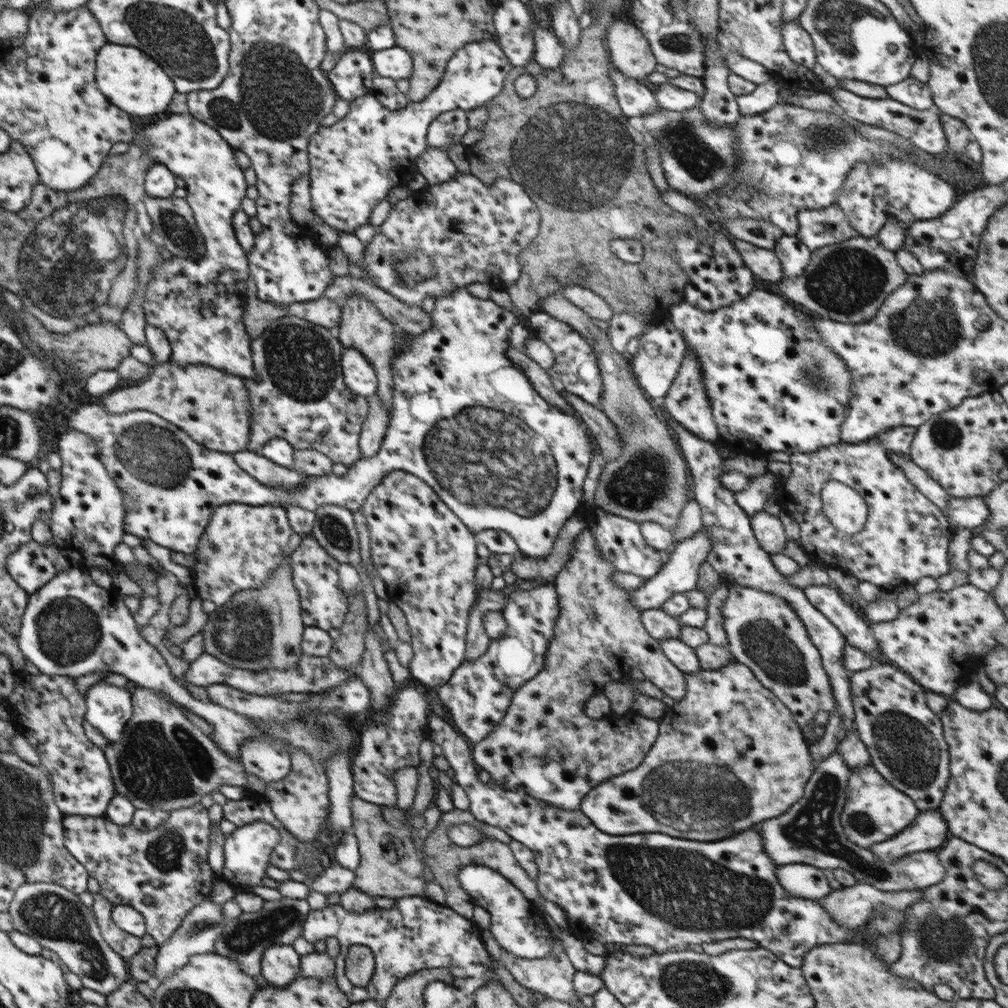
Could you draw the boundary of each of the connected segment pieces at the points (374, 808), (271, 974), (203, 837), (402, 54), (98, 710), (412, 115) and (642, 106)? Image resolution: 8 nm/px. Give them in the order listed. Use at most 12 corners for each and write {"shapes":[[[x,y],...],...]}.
{"shapes":[[[350,804],[360,865],[354,888],[393,899],[424,896],[414,832],[381,805]],[[292,945],[264,951],[261,975],[283,988],[299,977],[300,955]],[[196,803],[149,831],[65,815],[68,852],[158,948],[219,878]],[[400,46],[375,51],[375,73],[398,81],[412,75],[412,58]],[[100,681],[86,720],[118,742],[133,716],[130,692]],[[460,48],[436,89],[371,93],[308,144],[315,214],[352,234],[427,150],[430,123],[482,107],[512,68]],[[610,70],[614,95],[626,116],[660,109],[651,86]]]}

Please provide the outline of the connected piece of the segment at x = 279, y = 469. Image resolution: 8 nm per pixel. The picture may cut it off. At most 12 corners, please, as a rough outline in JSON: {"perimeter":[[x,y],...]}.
{"perimeter":[[249,449],[232,455],[268,487],[293,490],[310,477]]}

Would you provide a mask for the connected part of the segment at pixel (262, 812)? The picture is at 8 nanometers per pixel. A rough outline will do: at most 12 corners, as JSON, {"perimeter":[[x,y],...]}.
{"perimeter":[[264,799],[226,802],[223,818],[237,827],[256,821],[274,826],[276,818]]}

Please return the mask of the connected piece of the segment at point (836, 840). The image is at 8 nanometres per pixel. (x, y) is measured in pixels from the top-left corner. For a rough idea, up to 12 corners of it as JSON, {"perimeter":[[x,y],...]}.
{"perimeter":[[836,750],[804,794],[757,824],[776,866],[843,868],[881,891],[938,884],[935,850],[888,864],[851,843],[851,769]]}

